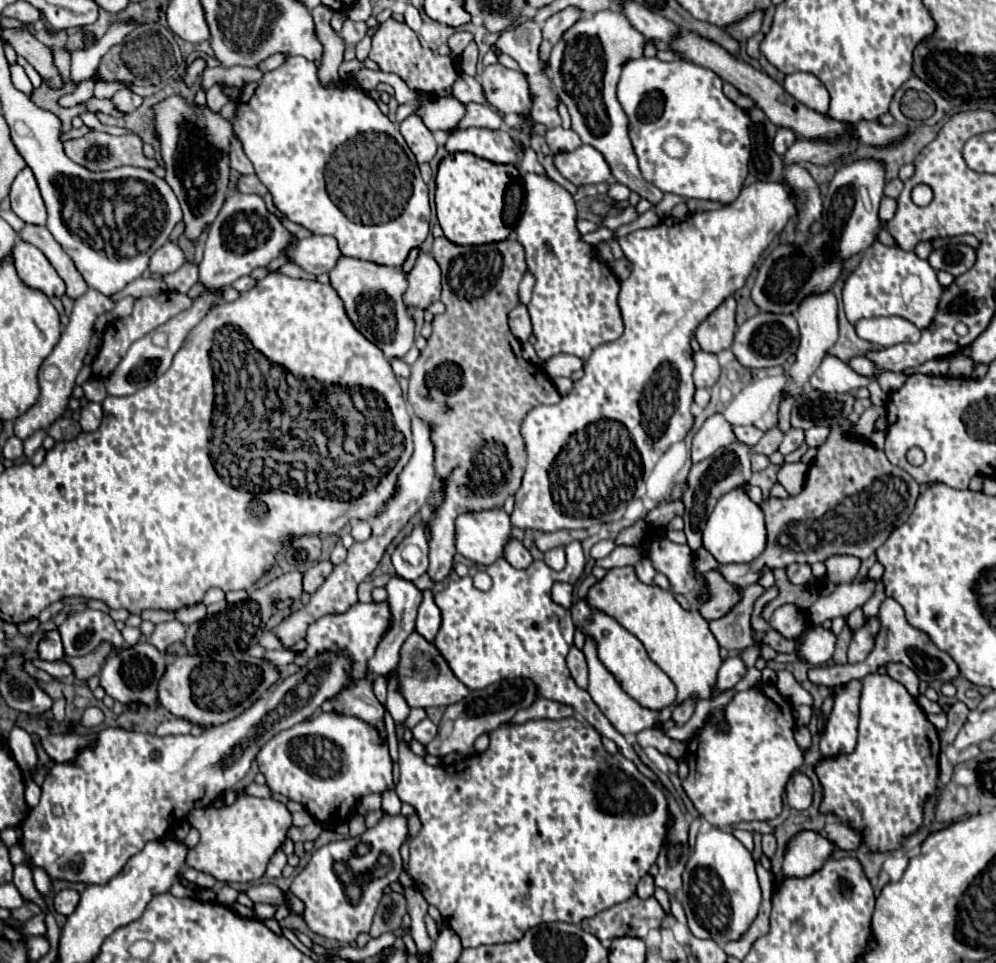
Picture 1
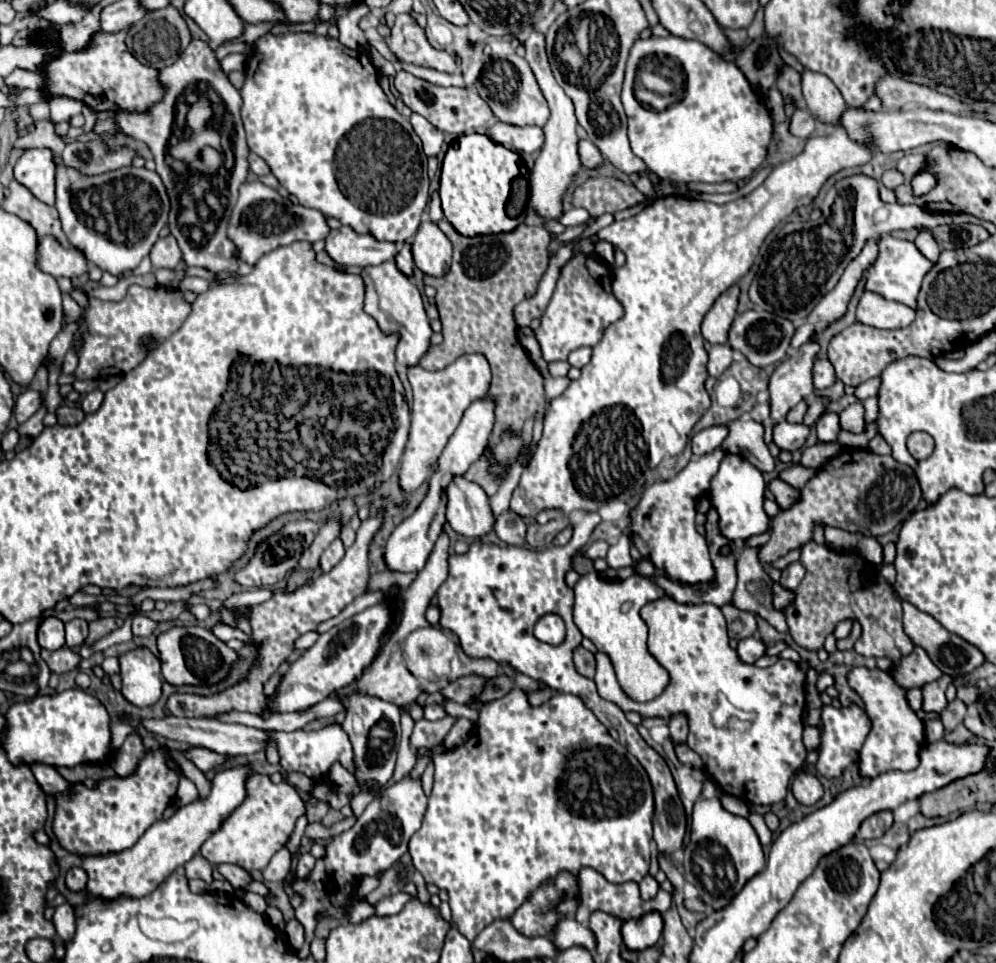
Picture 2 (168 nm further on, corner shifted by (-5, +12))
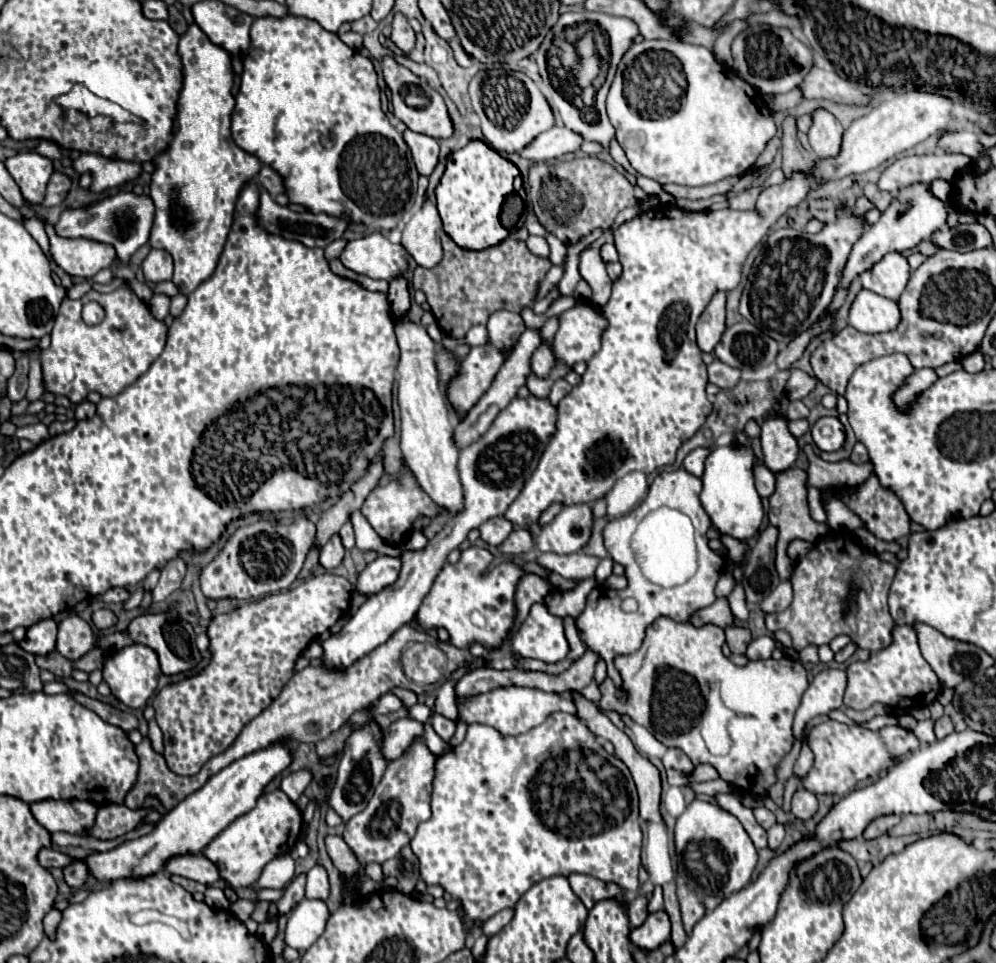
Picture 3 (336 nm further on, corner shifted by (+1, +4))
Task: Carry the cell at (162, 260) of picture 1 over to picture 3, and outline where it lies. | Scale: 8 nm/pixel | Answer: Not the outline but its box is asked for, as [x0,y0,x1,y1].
[142,250,172,282]

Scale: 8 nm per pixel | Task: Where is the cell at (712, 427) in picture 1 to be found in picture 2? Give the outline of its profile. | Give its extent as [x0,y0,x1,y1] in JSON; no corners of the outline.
[692,426,728,456]

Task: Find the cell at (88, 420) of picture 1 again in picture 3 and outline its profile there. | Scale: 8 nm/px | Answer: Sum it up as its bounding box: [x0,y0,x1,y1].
[76,400,96,420]

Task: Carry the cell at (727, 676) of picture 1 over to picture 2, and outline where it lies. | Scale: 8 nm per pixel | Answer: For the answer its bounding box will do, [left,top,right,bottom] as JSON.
[738,636,766,664]

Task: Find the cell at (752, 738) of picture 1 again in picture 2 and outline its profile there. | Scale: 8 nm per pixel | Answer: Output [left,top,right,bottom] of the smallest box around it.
[596,598,808,804]

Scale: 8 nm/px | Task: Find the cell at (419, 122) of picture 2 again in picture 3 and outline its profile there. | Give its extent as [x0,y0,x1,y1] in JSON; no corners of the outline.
[404,130,438,176]

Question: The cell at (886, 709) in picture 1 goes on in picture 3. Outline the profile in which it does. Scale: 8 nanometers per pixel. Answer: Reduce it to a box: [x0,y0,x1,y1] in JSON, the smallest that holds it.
[794,668,846,738]

